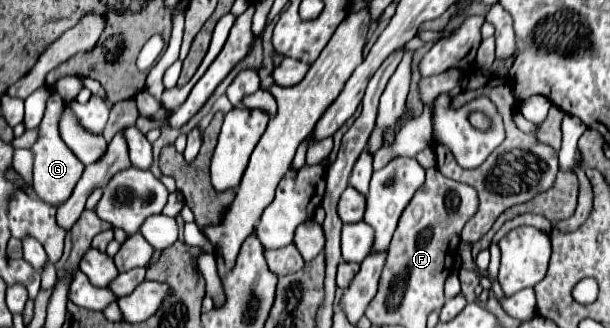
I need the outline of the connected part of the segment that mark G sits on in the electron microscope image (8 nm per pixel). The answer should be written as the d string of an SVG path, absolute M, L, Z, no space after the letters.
M52 93L47 100L44 118L38 126L38 138L32 144L32 154L34 154L34 192L38 198L42 198L44 202L52 204L52 206L60 206L62 202L66 202L76 186L76 182L80 180L82 172L84 172L84 164L74 156L74 152L70 152L70 148L62 142L62 138L58 136L58 118L64 101L57 93Z

